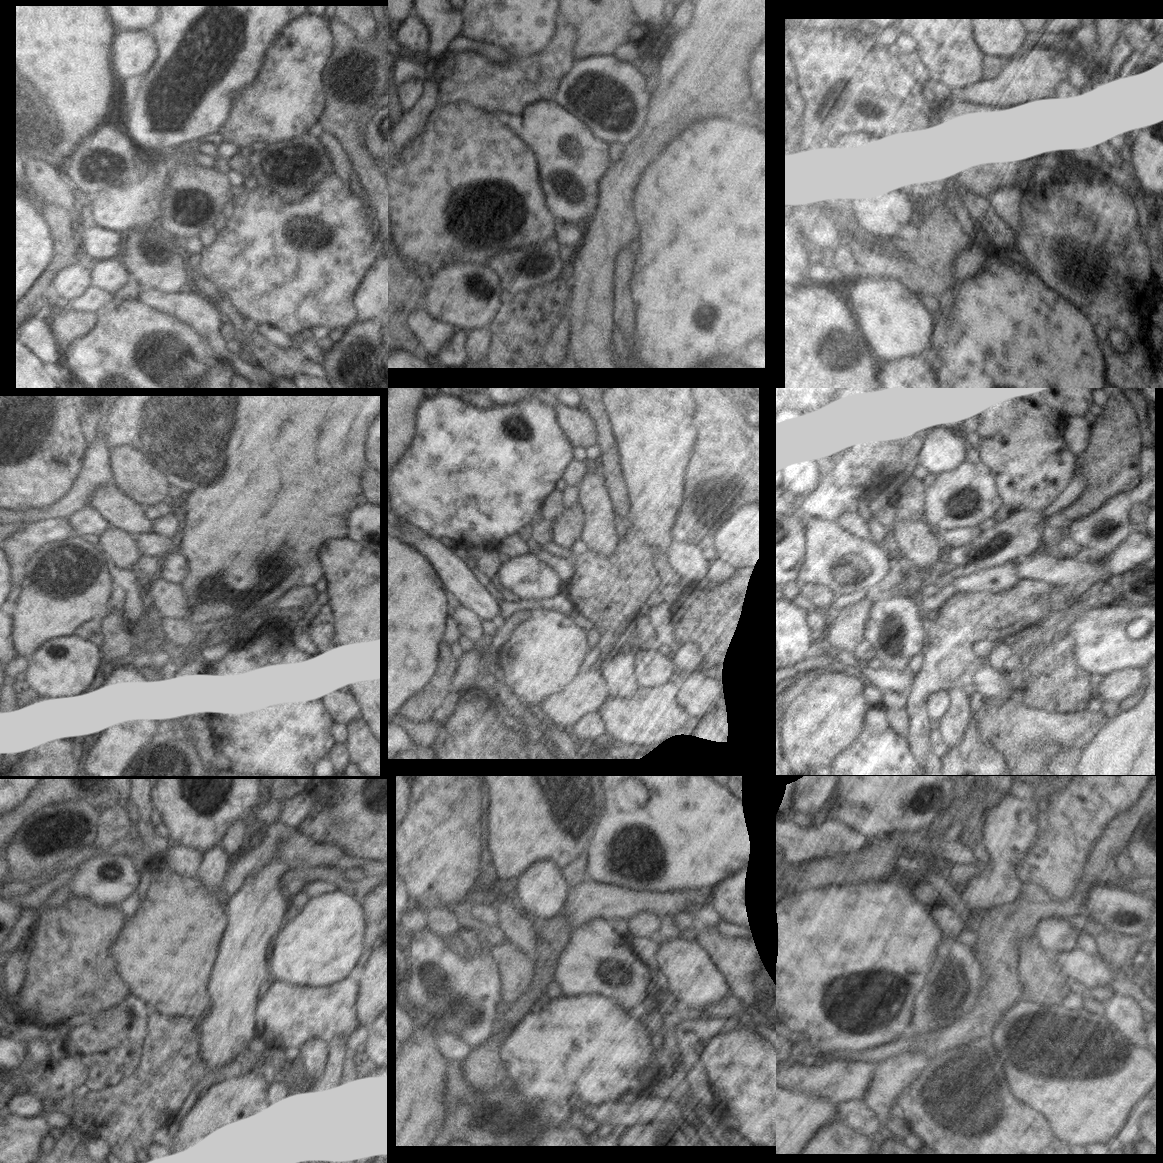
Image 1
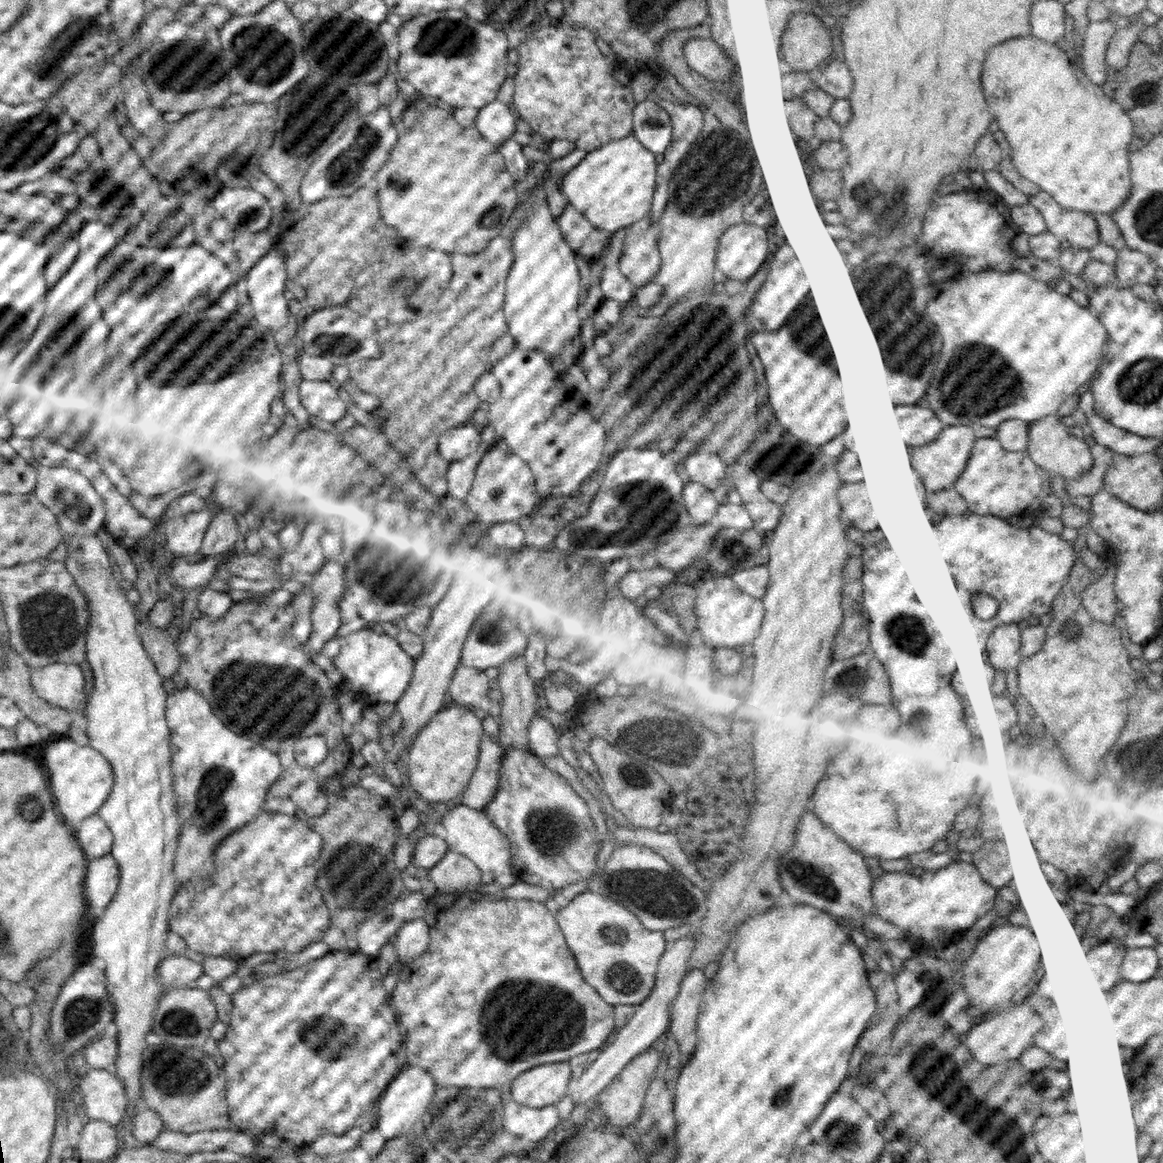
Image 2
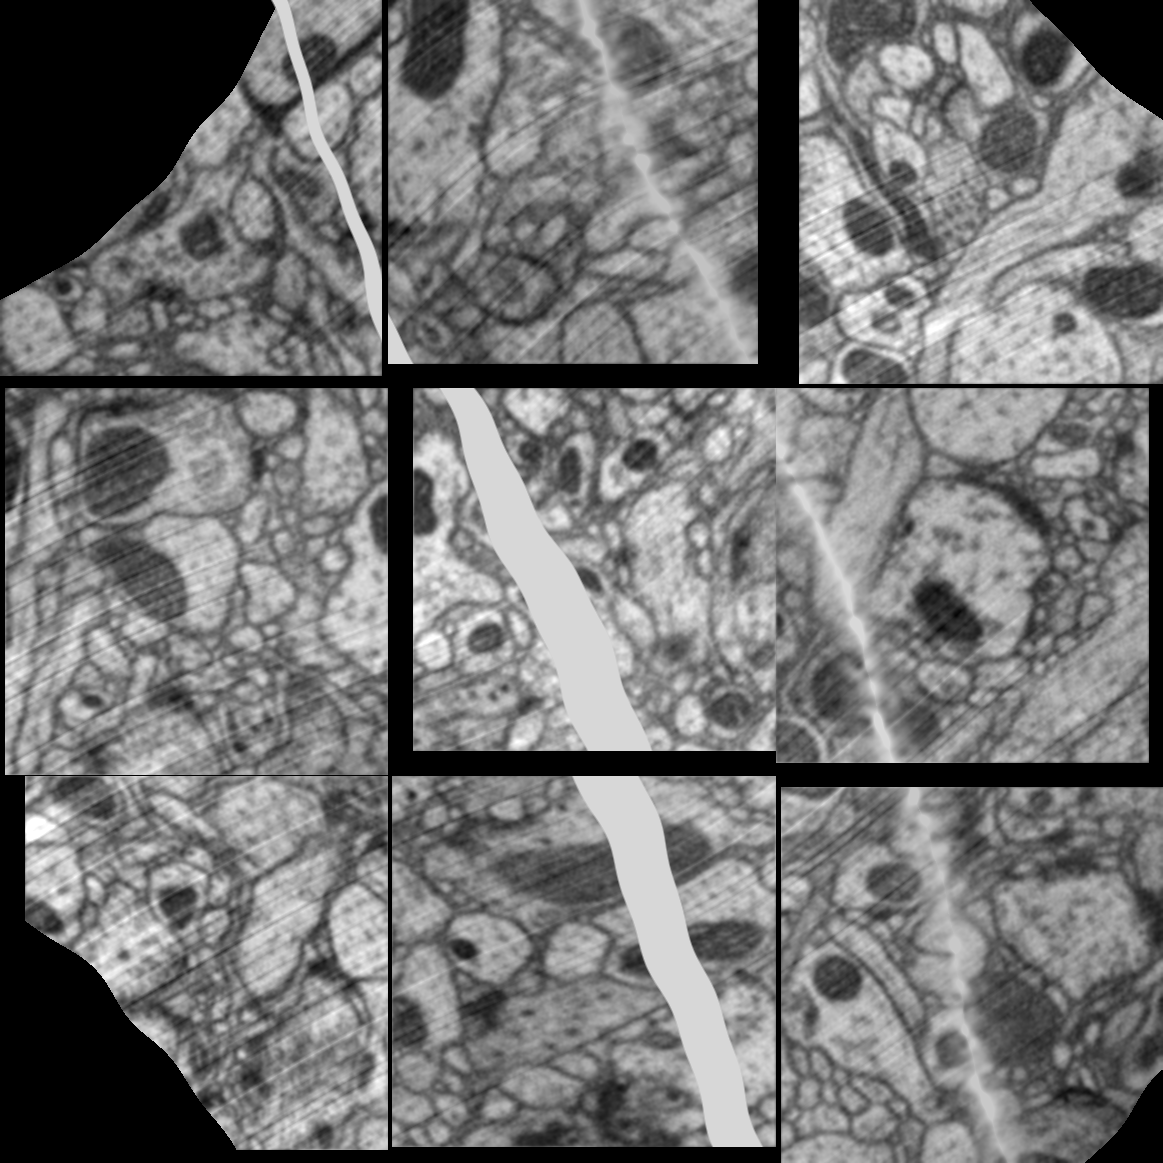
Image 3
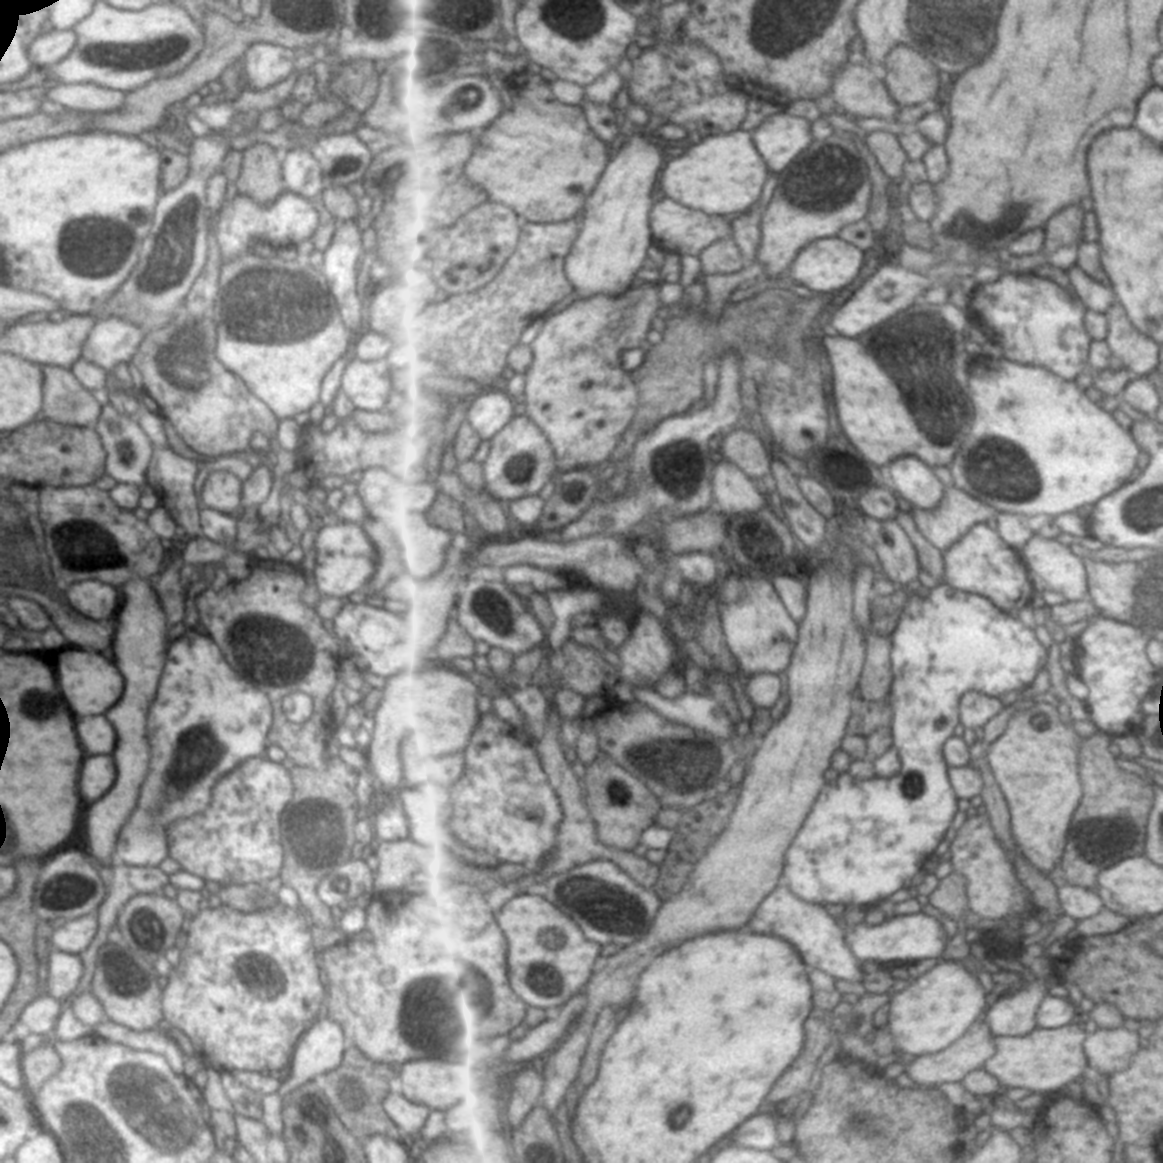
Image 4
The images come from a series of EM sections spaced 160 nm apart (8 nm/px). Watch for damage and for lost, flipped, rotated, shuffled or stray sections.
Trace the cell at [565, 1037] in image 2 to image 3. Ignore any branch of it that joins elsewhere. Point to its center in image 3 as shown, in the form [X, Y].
[845, 231]

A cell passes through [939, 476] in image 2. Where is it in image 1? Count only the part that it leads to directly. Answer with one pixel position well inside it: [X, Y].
[584, 902]

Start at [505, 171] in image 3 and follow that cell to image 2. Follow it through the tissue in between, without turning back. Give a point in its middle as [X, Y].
[264, 897]

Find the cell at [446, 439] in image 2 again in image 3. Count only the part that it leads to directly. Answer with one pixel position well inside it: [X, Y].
[431, 649]

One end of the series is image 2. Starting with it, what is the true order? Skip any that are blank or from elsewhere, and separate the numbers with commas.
2, 4, 1, 3

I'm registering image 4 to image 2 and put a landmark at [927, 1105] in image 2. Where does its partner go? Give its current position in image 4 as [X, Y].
[840, 1138]

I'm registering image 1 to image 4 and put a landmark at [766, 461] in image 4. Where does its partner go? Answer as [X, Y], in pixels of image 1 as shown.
[400, 902]

